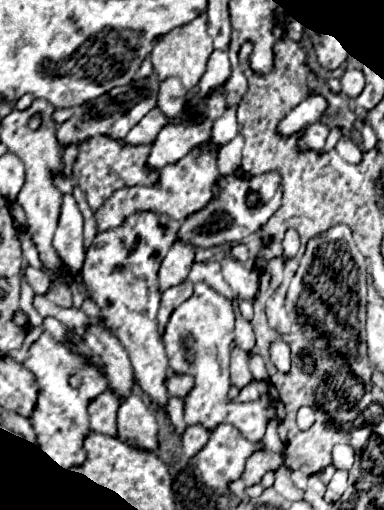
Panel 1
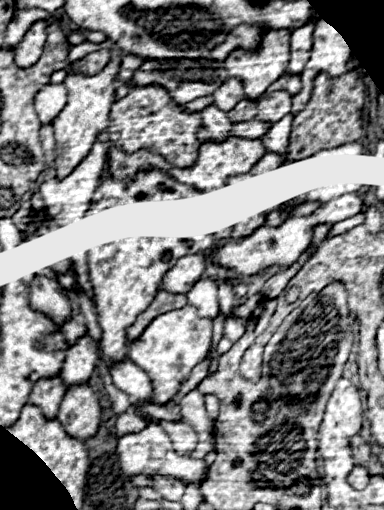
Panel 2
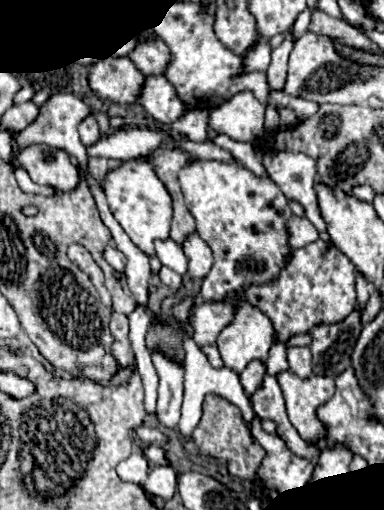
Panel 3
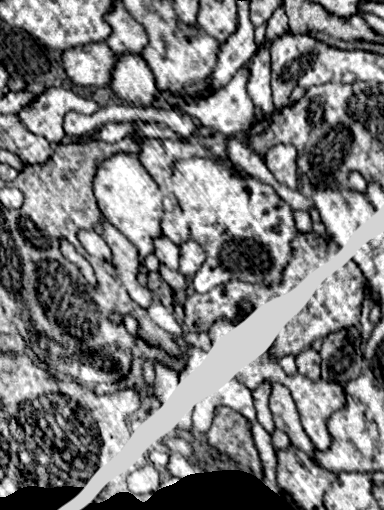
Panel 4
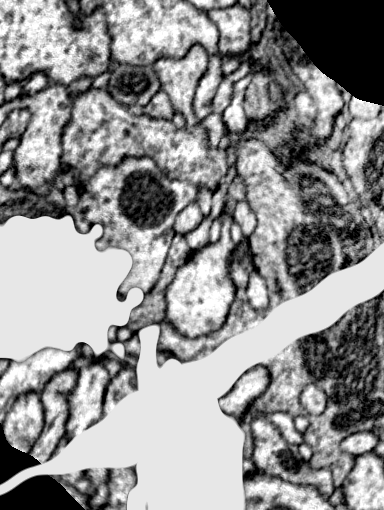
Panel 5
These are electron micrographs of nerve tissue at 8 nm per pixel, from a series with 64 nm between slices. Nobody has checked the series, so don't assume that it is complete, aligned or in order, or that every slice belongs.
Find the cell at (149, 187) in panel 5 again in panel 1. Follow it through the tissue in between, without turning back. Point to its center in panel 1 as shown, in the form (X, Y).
(119, 271)

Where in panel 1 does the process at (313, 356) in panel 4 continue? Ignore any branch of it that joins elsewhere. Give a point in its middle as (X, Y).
(173, 96)

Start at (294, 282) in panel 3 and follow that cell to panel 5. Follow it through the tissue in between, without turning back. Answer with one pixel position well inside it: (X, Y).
(103, 132)

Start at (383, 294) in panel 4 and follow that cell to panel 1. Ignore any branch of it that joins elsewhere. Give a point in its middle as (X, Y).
(40, 199)

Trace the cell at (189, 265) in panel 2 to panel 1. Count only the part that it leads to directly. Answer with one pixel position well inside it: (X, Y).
(175, 269)

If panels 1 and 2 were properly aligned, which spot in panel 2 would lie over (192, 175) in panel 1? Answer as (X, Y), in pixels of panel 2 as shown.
(220, 165)

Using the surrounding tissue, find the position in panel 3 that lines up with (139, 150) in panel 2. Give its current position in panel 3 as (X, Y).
(295, 258)

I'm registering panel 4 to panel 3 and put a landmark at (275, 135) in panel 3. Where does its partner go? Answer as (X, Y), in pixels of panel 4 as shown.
(266, 127)

